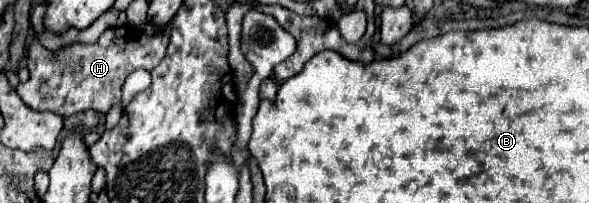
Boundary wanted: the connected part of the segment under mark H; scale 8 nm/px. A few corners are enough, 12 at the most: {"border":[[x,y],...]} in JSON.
{"border":[[172,23],[110,27],[48,51],[32,37],[32,109],[108,113],[130,71],[162,61]]}

